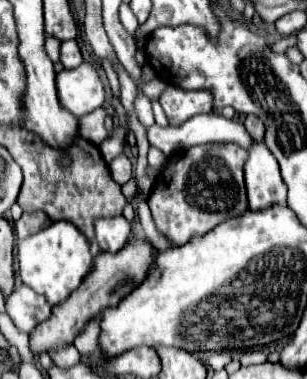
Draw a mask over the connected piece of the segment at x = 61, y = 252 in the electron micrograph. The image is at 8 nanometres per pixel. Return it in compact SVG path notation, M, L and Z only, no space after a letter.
M53 222L49 228L17 242L17 260L19 260L19 274L23 282L39 294L45 294L49 304L63 302L83 278L93 270L93 254L91 242L83 238L75 224L67 222Z

